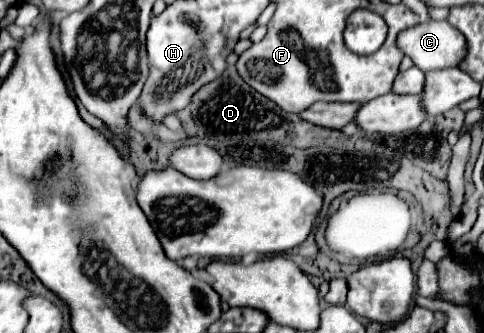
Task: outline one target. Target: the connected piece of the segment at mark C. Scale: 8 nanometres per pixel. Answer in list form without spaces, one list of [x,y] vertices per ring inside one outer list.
[[[418,22],[402,30],[396,44],[424,72],[456,66],[464,58],[464,36],[448,22]]]

